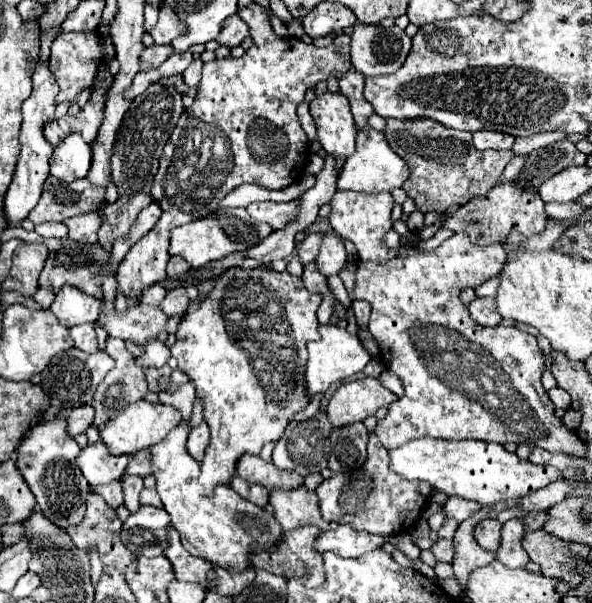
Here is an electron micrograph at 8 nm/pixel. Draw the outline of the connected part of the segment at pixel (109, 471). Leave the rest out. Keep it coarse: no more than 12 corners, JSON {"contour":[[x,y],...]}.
{"contour":[[105,443],[77,457],[89,485],[119,481],[131,455],[109,455]]}

